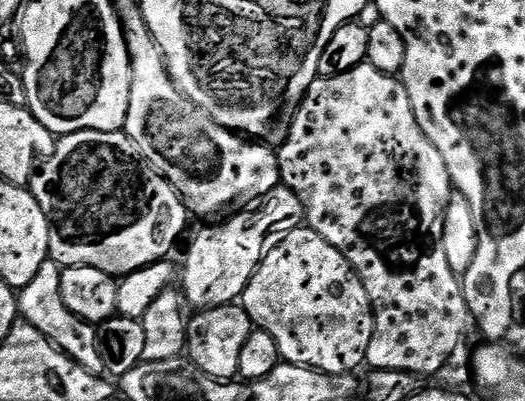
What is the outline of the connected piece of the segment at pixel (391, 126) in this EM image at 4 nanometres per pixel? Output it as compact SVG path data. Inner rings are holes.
M367 62L360 64L354 70L346 70L346 74L320 76L312 83L308 93L304 95L304 101L291 117L283 140L284 145L278 148L280 184L301 196L304 201L307 227L313 228L322 238L326 238L326 242L330 242L330 246L334 246L334 250L338 250L344 255L346 262L350 262L372 303L374 334L370 338L367 363L372 364L373 369L413 372L415 376L421 378L442 371L447 366L448 359L459 350L460 343L468 332L468 324L470 328L470 317L461 277L456 276L454 270L450 270L446 250L442 247L444 215L454 189L450 170L446 170L446 162L442 162L442 154L438 154L438 146L434 146L434 142L430 142L430 138L422 134L422 126L418 126L418 118L414 118L414 106L410 106L410 94L406 94L403 80L386 74Z

